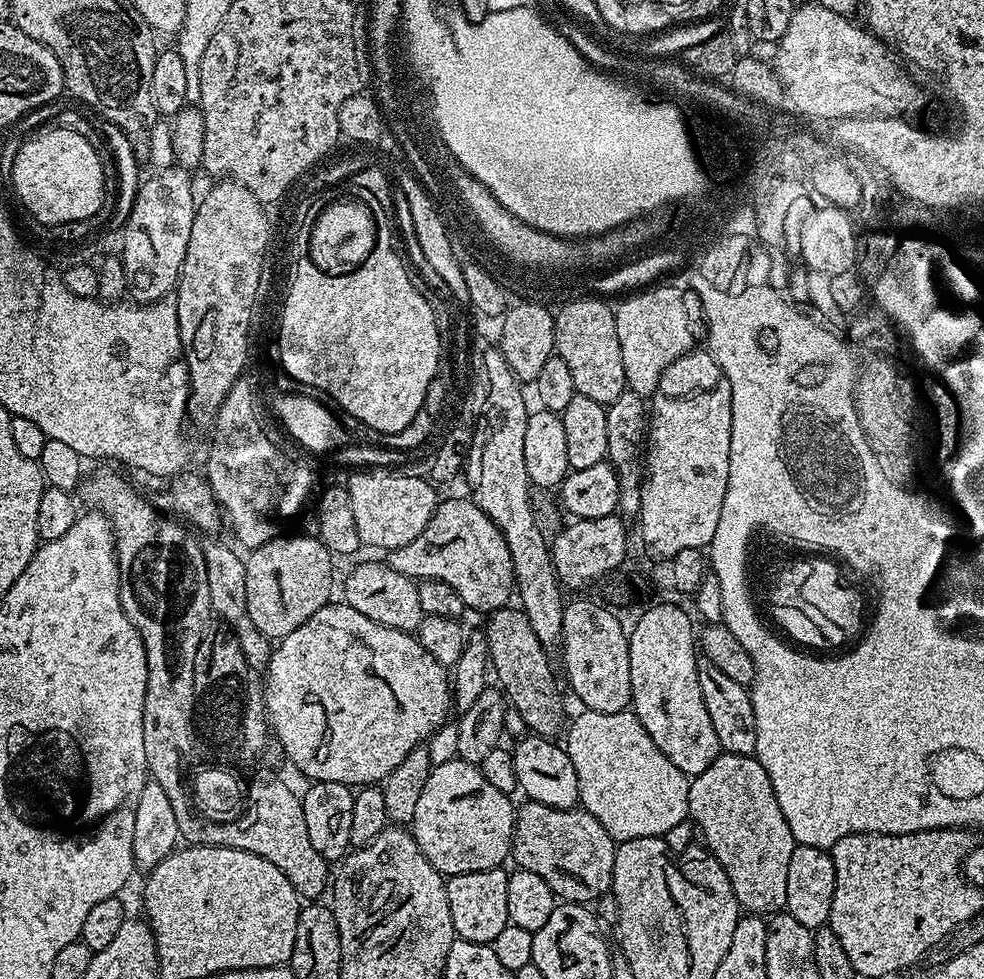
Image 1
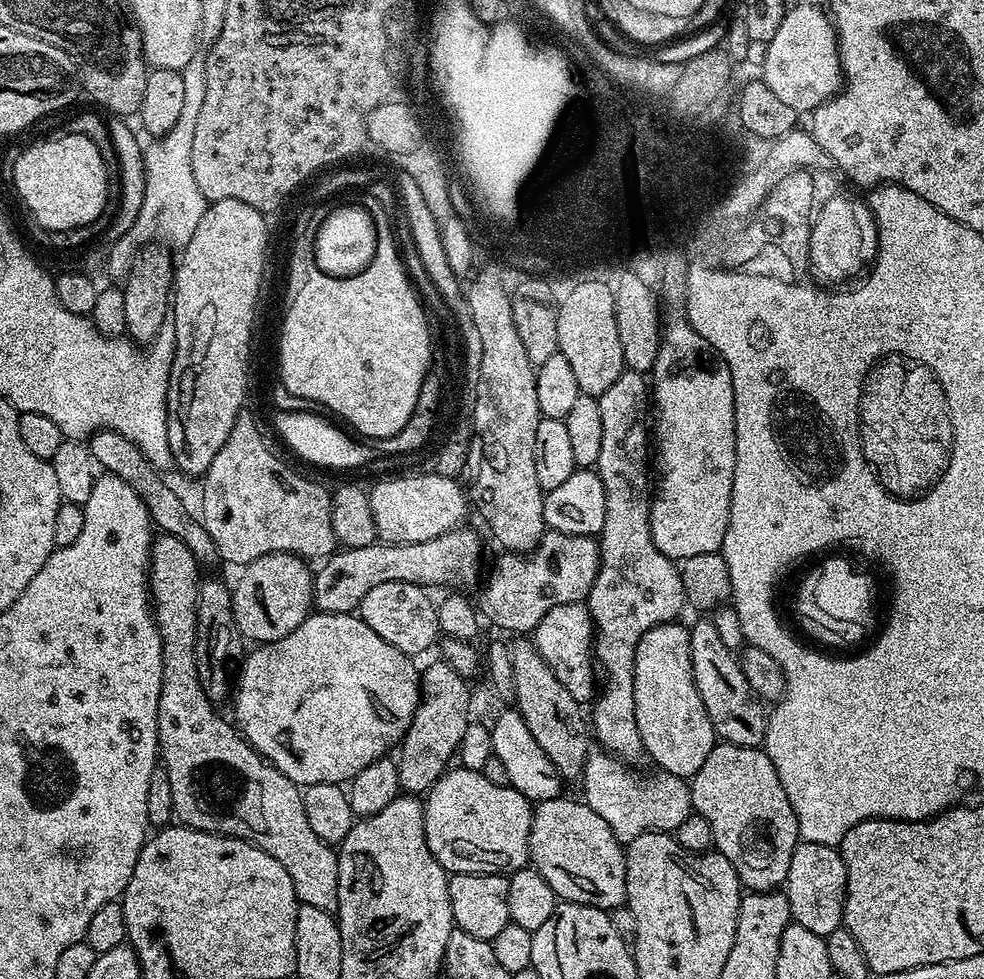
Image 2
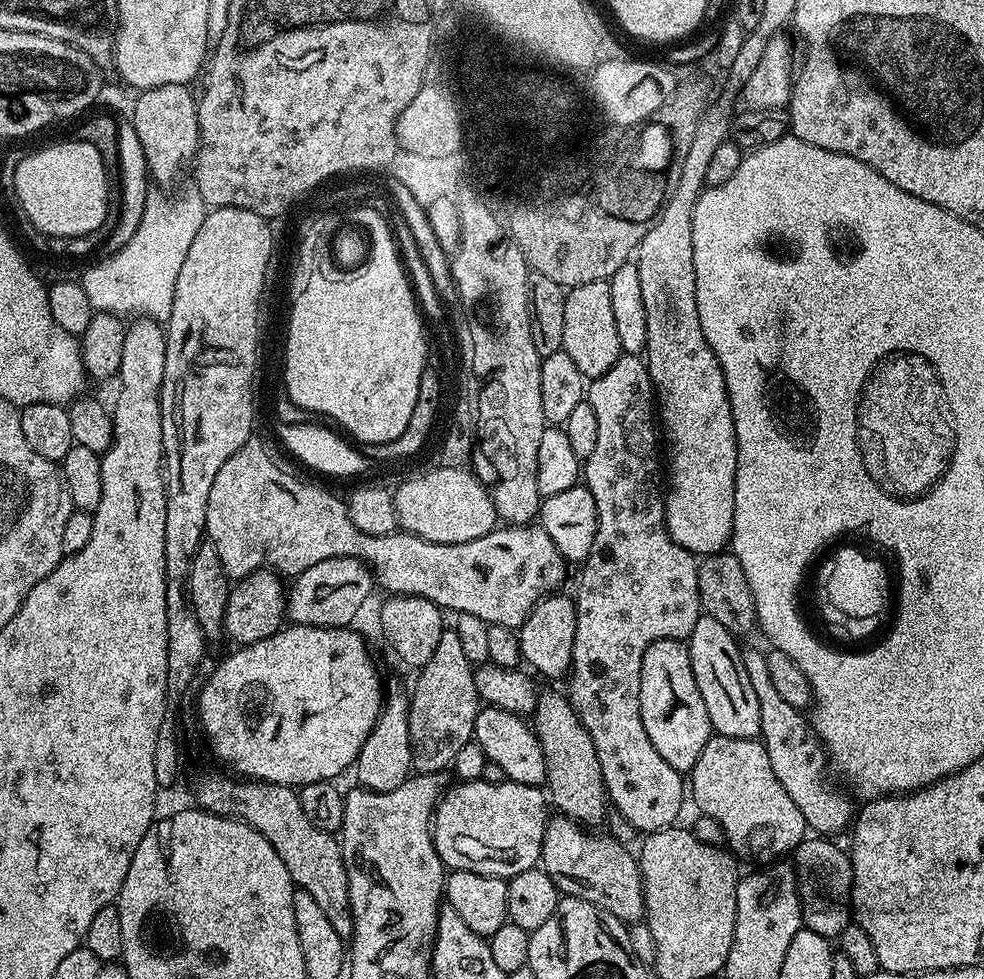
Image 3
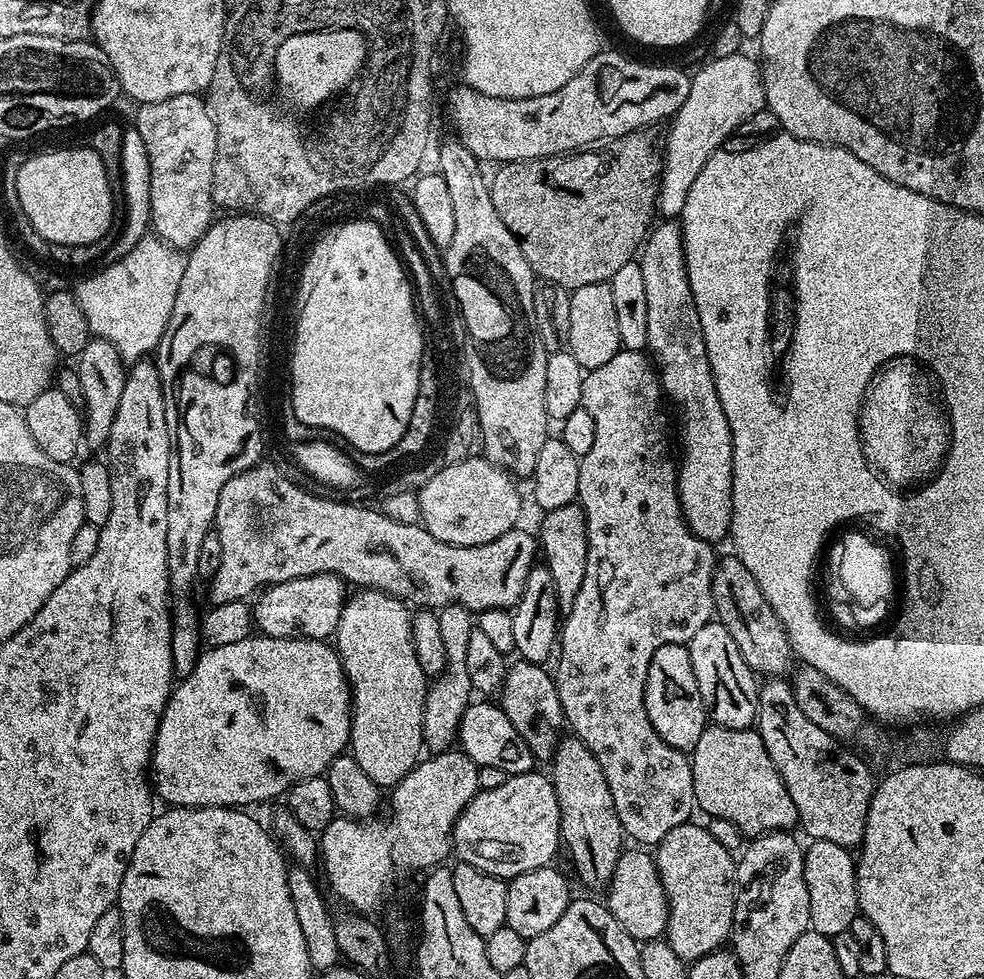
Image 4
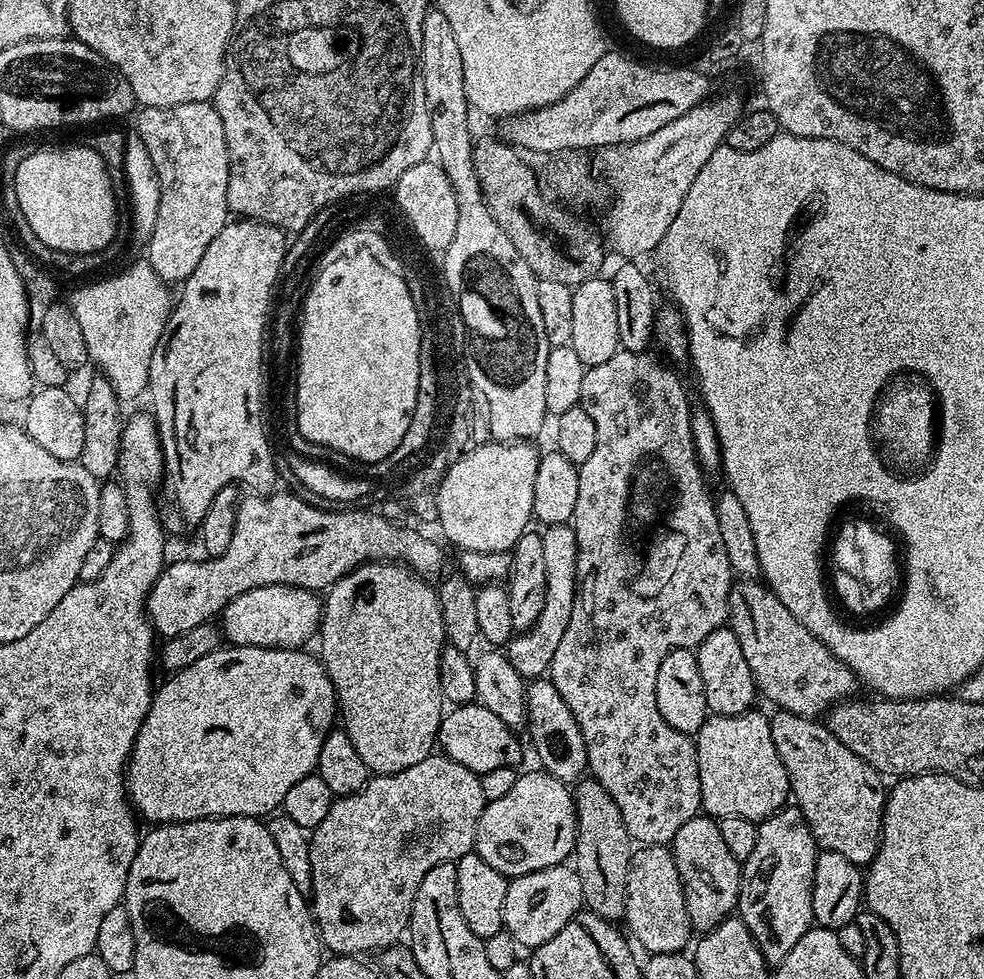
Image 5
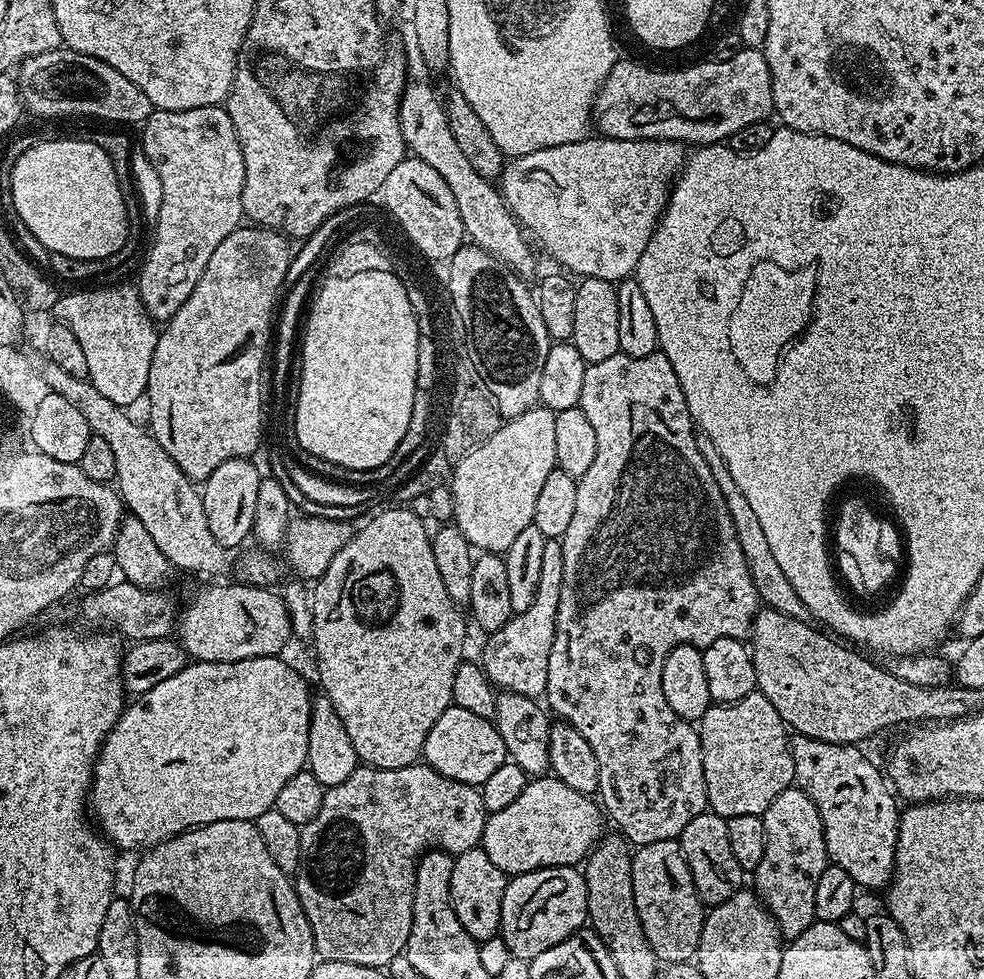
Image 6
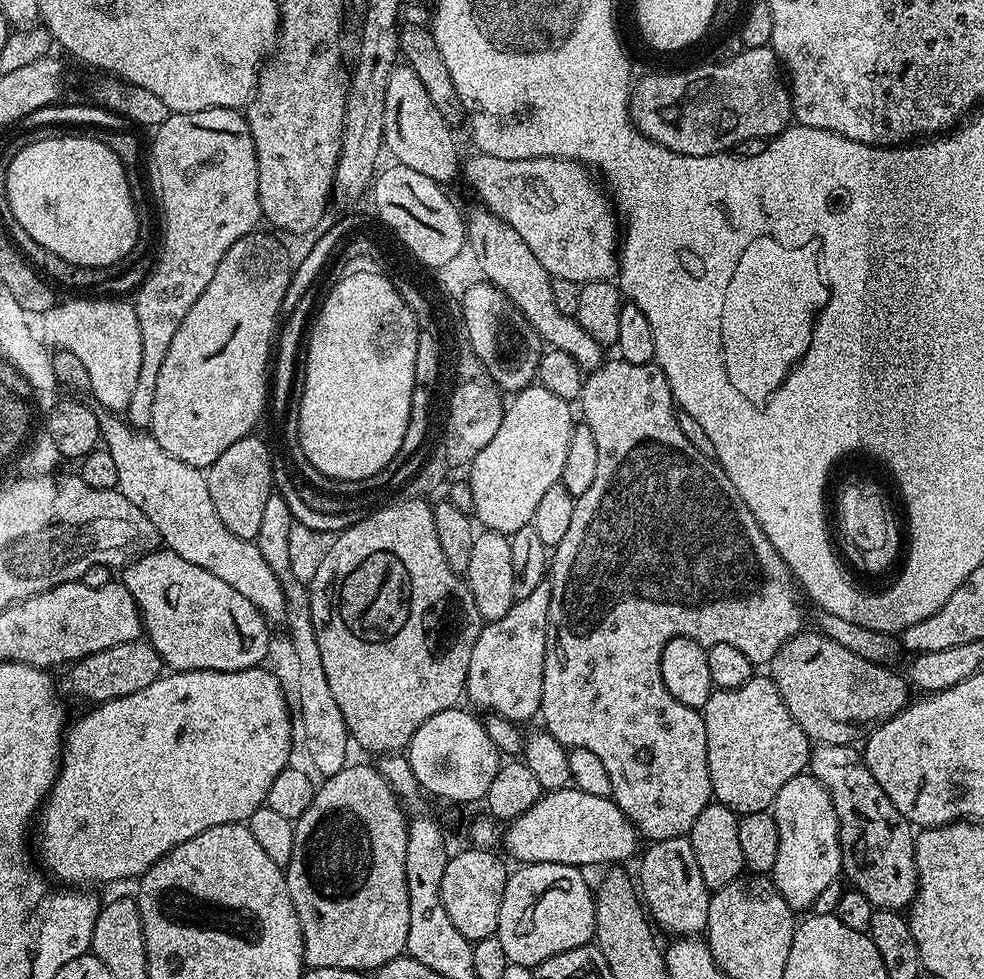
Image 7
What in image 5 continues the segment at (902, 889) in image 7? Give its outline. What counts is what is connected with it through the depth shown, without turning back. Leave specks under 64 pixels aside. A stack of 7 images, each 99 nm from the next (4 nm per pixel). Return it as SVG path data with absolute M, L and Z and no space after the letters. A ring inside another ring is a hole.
M777 711L775 715L771 717L770 734L774 738L778 758L782 758L782 766L786 766L790 796L806 818L817 845L825 852L842 854L842 858L850 858L850 862L855 864L871 864L880 845L880 827L884 821L886 788L880 785L880 773L862 762L854 750L846 750L846 746L842 746L842 742L838 742L823 723L789 712Z

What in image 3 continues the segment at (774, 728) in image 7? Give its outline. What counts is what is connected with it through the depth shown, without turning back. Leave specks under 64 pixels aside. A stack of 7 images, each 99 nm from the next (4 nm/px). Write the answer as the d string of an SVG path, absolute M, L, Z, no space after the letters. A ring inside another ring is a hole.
M713 734L706 746L702 746L702 754L698 754L698 762L692 767L690 800L700 807L703 815L721 824L725 845L741 861L757 860L760 866L779 861L787 857L784 856L787 852L788 855L795 853L806 838L802 810L794 806L794 798L778 782L770 767L770 754L766 754L759 739Z

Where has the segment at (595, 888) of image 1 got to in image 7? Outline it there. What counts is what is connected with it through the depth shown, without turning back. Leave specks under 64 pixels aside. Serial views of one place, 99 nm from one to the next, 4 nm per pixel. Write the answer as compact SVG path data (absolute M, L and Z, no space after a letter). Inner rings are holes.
M675 836L649 843L647 847L644 857L643 852L639 857L638 891L649 917L657 925L673 928L676 934L703 933L708 926L710 889L702 882L702 870L698 870L698 858L694 858L691 839Z

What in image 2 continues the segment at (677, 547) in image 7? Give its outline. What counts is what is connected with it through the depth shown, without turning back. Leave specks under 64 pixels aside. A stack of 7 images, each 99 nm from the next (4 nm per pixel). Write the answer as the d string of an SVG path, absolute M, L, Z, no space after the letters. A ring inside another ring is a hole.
M625 371L618 378L618 382L614 382L614 386L610 386L610 390L606 390L606 394L602 394L599 398L600 409L602 410L602 438L604 439L604 448L598 453L598 462L594 469L602 478L602 486L606 490L606 522L602 522L602 530L598 537L600 545L600 565L598 566L598 574L594 578L594 586L590 590L586 601L588 613L592 615L592 626L594 629L594 660L598 665L598 676L602 683L599 685L598 691L594 697L594 703L590 708L590 728L594 733L596 740L603 751L625 761L633 762L644 752L644 743L638 734L638 718L634 718L634 654L638 642L642 638L642 634L646 634L646 630L650 630L658 624L671 624L677 619L676 616L680 611L685 611L686 601L684 591L682 590L682 578L677 561L671 560L666 554L662 554L662 550L658 550L658 546L654 546L654 538L650 534L650 510L652 502L650 499L650 384L646 379L645 373Z

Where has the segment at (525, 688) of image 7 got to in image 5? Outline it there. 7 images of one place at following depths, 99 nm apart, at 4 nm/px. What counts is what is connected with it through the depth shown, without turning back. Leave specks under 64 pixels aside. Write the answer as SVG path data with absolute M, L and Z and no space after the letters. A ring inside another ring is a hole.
M571 523L550 524L540 532L542 538L542 555L546 562L546 606L542 614L538 614L538 622L530 626L530 630L513 635L506 645L506 654L518 670L518 674L525 678L540 678L551 669L552 659L558 650L558 645L562 643L562 638L566 634L566 626L570 626L570 614L574 614L574 598L576 597L576 567L578 566L578 538Z

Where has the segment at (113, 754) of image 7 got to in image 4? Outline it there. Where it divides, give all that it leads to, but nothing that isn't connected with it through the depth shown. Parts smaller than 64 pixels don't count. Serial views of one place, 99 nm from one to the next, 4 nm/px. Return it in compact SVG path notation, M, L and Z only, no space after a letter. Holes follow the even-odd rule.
M253 634L234 642L230 646L218 646L201 651L196 668L183 677L173 687L160 725L156 731L156 741L152 744L152 762L150 780L157 797L165 800L165 805L178 808L234 808L252 806L263 800L272 800L275 796L283 797L291 785L300 780L324 776L330 762L338 758L349 747L352 739L352 690L348 686L348 676L340 661L335 647L323 640L305 640L303 638L274 638L263 634Z

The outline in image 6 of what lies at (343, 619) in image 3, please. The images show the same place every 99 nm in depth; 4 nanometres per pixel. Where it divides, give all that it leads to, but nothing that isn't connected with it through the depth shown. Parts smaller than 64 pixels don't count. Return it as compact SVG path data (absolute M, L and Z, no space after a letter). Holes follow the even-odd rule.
M235 583L212 584L185 608L183 605L178 640L193 661L238 662L242 658L280 656L288 640L293 639L290 614L279 591L258 584Z

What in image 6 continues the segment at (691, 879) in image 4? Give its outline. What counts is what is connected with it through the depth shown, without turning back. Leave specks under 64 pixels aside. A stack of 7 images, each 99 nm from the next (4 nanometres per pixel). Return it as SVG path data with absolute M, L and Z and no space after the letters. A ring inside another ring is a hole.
M705 810L698 818L690 818L686 830L678 838L680 849L686 858L686 866L690 866L690 874L694 878L694 886L705 906L726 902L735 892L741 891L746 874L738 866L738 858L734 858L734 850L730 850L730 838L726 831L728 825L725 817L717 812Z

